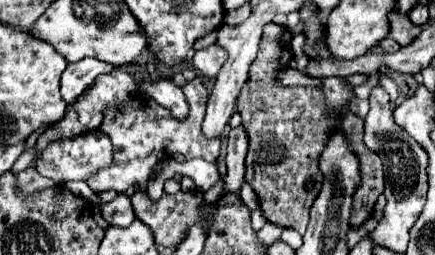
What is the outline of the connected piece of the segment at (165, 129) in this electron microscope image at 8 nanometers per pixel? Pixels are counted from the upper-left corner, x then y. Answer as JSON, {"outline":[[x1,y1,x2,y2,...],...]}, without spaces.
{"outline":[[181,73,173,75,173,83,179,85,187,97,191,113,187,115,187,121,179,121,171,117,171,111,163,109,157,103,139,103,139,97,131,101,131,105,123,105,123,109,107,109,103,115,103,125,99,125,97,131,105,133,113,143,113,163,107,169,99,169,91,177,87,177,87,185,93,191,107,191,115,189,125,195,133,195,137,191,145,191,147,181,155,169,155,165,163,159,173,157,175,153,181,153,185,159,201,157,209,163,213,163,219,157,221,149,221,137,205,137,201,131,205,105,207,105,207,89,201,83,201,79,185,81]]}

